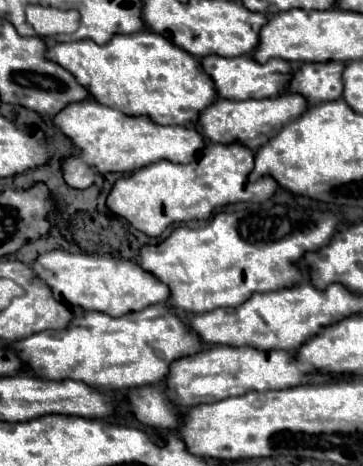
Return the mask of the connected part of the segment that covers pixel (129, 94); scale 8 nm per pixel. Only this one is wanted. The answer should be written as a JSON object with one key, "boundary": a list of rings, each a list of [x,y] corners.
{"boundary":[[[143,29],[129,35],[115,35],[105,45],[97,45],[91,39],[73,41],[73,43],[50,44],[47,49],[47,57],[53,63],[59,63],[63,69],[67,69],[77,83],[89,91],[91,99],[105,107],[113,107],[129,117],[151,117],[151,121],[159,125],[189,125],[197,119],[197,115],[215,101],[215,87],[213,81],[201,71],[199,61],[189,55],[187,51],[175,47],[165,37]]]}

